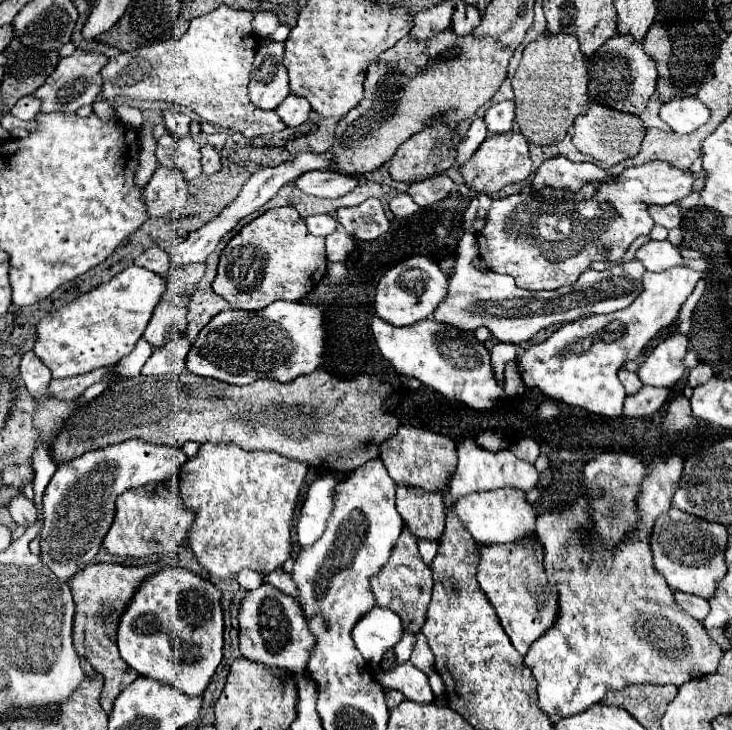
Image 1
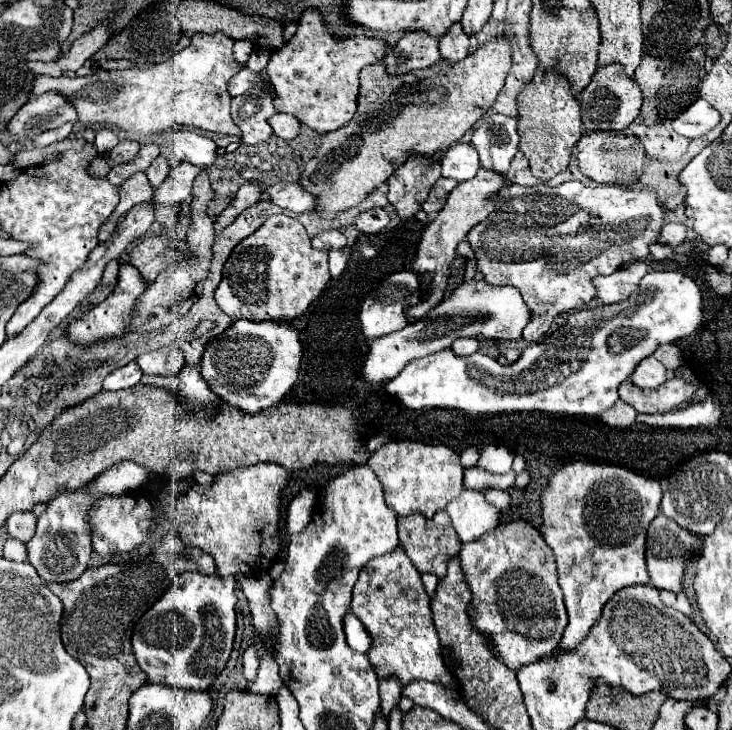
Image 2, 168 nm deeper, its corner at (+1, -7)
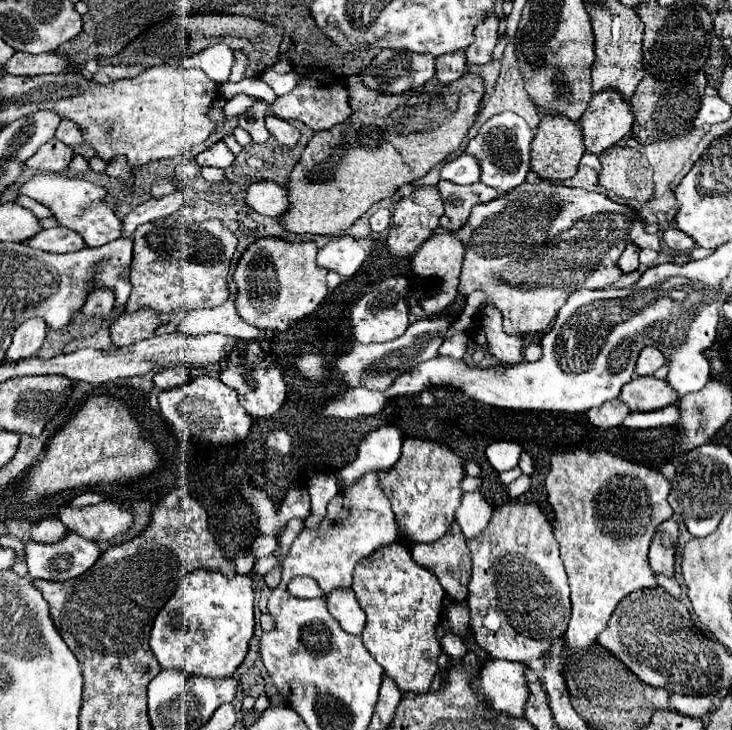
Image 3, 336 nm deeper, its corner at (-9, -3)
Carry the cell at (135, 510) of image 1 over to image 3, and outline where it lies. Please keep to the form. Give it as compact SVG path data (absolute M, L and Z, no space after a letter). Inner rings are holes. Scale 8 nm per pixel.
M101 502L81 508L61 506L57 518L67 526L67 530L95 542L111 540L113 536L127 532L133 524L131 510L115 502Z

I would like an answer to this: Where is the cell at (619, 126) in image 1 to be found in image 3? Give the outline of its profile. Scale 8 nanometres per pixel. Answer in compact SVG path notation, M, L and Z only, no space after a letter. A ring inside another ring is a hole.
M613 146L607 152L603 152L601 166L603 166L601 176L599 176L601 186L605 186L607 190L615 192L619 198L625 198L625 200L639 200L641 204L651 200L651 196L653 196L653 170L651 170L649 162L637 150Z

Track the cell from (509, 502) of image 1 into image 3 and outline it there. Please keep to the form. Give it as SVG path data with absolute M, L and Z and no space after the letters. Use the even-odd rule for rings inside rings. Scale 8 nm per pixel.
M469 492L469 494L461 496L461 506L457 508L455 522L459 524L461 532L467 538L473 538L487 526L491 514L493 514L493 508L483 498L483 494L481 492Z

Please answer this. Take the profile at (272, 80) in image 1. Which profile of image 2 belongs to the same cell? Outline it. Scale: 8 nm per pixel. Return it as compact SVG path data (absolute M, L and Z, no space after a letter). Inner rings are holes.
M251 88L231 100L231 118L241 128L245 144L269 140L273 128L269 128L267 120L275 112L277 108L273 104L273 96L269 96L269 92L261 92L261 88Z

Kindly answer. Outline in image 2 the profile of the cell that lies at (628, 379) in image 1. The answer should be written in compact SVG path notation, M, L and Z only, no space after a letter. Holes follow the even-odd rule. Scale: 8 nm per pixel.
M671 378L665 384L661 384L659 388L641 390L635 384L631 384L629 380L625 380L619 386L619 396L627 404L631 404L637 412L653 414L653 412L669 412L675 406L689 402L699 386L701 386L699 380L685 382L685 380Z

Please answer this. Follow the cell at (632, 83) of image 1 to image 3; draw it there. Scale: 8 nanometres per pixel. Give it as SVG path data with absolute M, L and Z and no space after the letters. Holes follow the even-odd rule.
M615 90L599 92L591 98L587 112L581 116L583 144L587 152L601 156L631 132L631 106Z

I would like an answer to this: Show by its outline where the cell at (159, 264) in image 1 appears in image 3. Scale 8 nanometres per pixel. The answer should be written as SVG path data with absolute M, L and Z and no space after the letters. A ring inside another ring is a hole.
M173 216L155 220L141 224L133 234L133 240L135 248L129 274L133 290L125 304L127 312L151 308L157 314L169 314L179 310L215 308L227 302L227 272L235 254L237 238L219 218L193 224L183 224Z

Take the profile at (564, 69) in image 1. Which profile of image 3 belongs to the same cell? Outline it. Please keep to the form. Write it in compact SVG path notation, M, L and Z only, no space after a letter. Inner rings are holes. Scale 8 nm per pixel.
M547 116L541 120L535 140L531 144L531 170L539 176L539 180L563 182L575 176L583 152L585 152L585 146L583 146L583 134L579 124L567 120L565 116L553 116L553 118Z

